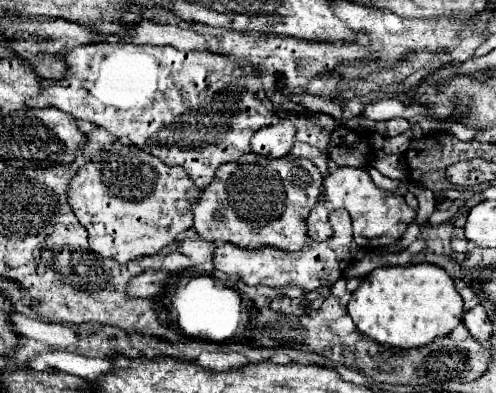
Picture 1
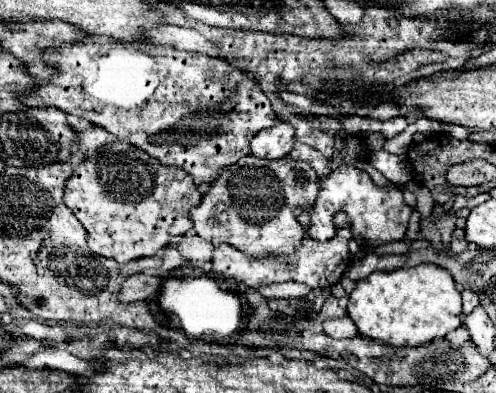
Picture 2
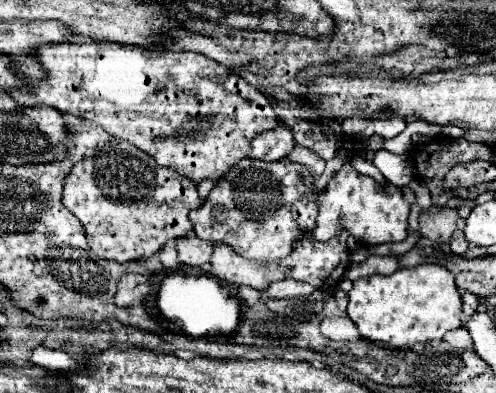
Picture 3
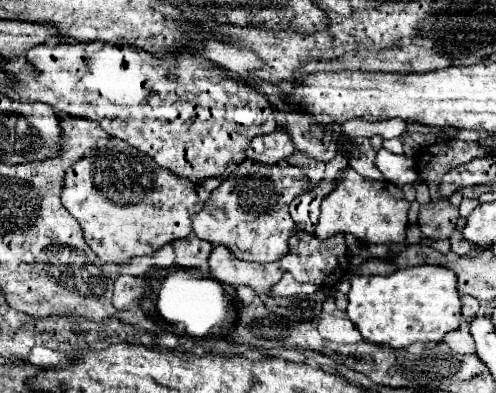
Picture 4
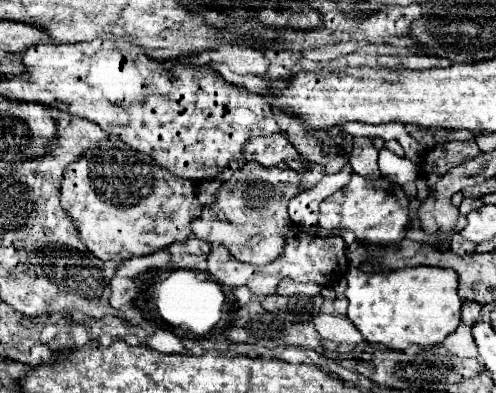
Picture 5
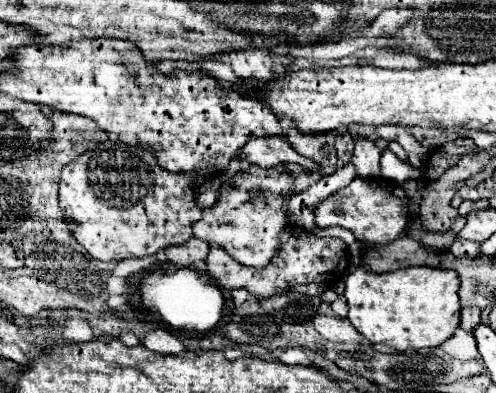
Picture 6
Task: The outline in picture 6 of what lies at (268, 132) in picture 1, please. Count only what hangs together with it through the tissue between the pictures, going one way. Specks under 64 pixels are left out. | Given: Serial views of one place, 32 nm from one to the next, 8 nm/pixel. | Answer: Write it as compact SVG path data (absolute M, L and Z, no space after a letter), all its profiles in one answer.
M264 136L264 138L252 138L242 148L242 160L250 164L260 164L262 168L274 168L278 164L308 162L304 156L300 156L284 136Z

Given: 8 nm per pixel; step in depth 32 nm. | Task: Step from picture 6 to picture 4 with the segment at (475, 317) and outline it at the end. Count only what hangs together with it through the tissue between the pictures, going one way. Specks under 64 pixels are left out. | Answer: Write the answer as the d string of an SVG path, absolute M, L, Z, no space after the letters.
M466 294L462 296L462 314L466 322L470 322L478 314L478 308L480 308L480 302L474 296L466 296Z

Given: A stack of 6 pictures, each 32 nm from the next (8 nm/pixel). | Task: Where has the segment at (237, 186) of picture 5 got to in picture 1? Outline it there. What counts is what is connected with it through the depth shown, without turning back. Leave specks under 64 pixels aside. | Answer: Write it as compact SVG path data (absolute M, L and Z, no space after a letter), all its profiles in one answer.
M254 152L240 156L234 162L226 162L216 170L214 180L200 192L198 202L192 206L194 212L194 230L200 238L208 242L230 242L242 248L258 248L258 246L274 246L282 250L300 250L308 240L306 218L310 210L322 200L324 194L324 178L320 170L308 158L268 158L256 156Z

